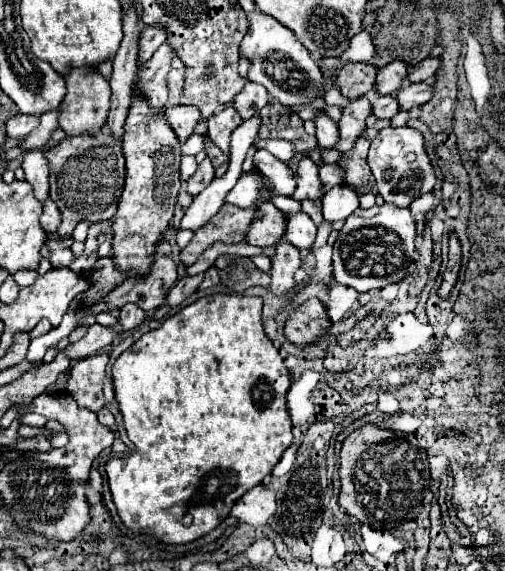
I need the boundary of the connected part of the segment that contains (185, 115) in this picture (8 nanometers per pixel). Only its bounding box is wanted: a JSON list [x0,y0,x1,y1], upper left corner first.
[164,106,200,142]

